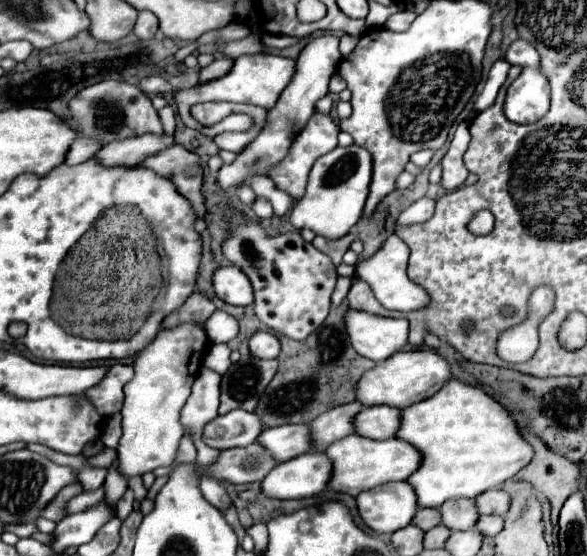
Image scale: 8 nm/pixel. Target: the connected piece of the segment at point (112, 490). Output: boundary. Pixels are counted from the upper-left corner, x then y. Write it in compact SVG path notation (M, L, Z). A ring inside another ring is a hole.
M117 462L109 468L109 474L107 474L107 480L105 480L103 486L105 486L105 490L107 490L105 500L111 504L111 510L113 510L113 514L115 514L117 502L121 500L121 496L123 496L125 490L127 490L127 480L125 480L121 474L117 474Z

